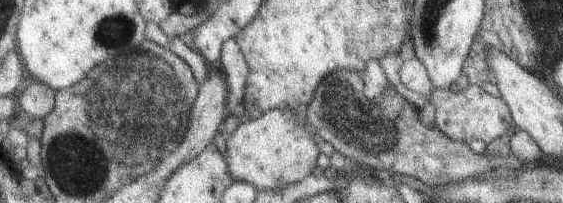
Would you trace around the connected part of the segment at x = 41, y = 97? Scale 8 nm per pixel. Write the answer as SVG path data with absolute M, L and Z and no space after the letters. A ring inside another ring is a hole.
M33 81L20 95L17 101L32 119L42 119L54 109L57 91L42 82Z

